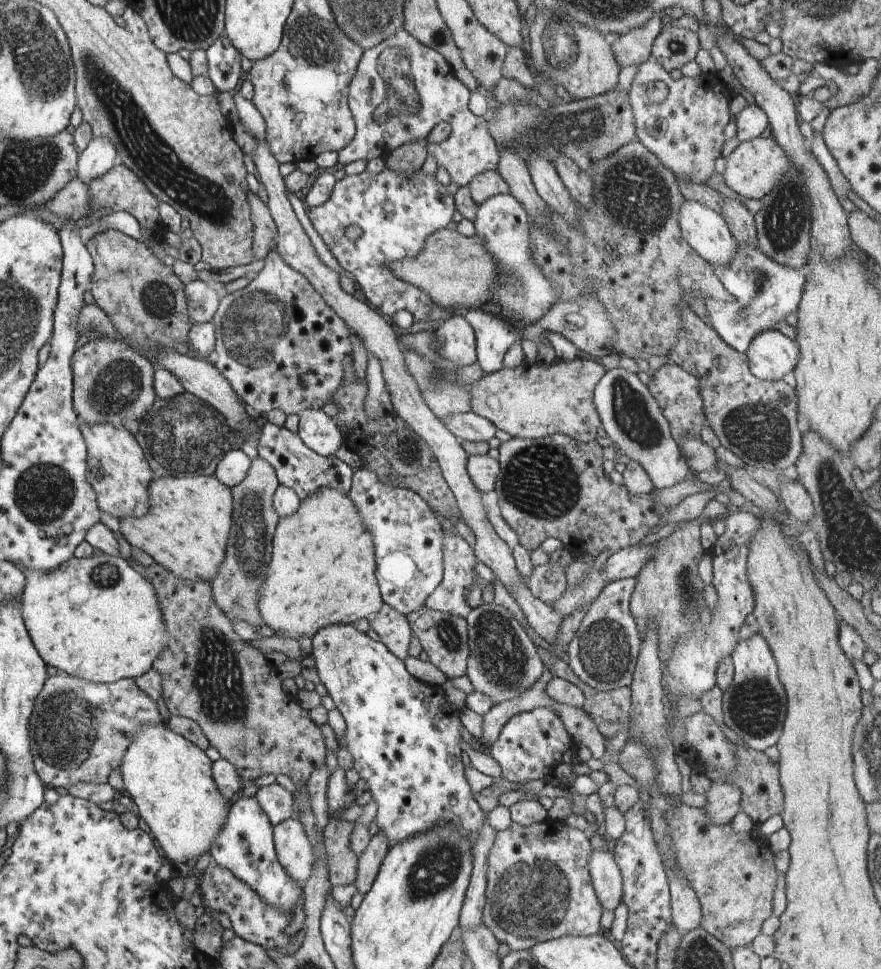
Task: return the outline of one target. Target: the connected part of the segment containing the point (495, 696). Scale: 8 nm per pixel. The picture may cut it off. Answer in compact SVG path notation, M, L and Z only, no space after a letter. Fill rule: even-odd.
M491 603L472 608L466 616L469 641L468 680L475 692L492 698L494 705L518 698L544 673L538 648L509 610Z

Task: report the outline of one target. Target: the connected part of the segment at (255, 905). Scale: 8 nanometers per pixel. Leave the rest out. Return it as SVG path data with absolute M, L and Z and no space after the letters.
M210 866L198 875L203 906L215 915L228 914L232 929L239 938L268 949L286 948L291 944L293 936L284 932L292 922L290 914L280 914L278 908L270 908L270 904L264 904L248 884L238 880L227 868Z

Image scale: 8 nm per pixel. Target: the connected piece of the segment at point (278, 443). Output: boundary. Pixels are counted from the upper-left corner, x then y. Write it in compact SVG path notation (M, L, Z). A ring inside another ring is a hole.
M263 420L263 425L256 435L258 457L266 460L274 468L279 485L294 490L300 501L306 500L318 488L334 488L342 494L349 494L354 470L338 458L316 454L303 444L297 433L290 432L285 426L278 427L267 420Z

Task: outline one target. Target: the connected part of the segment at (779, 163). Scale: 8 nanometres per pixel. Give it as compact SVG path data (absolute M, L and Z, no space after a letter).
M765 133L753 140L742 142L725 158L725 162L725 184L745 199L762 201L762 198L776 187L780 178L784 178L784 172L788 172L791 160L772 136Z

